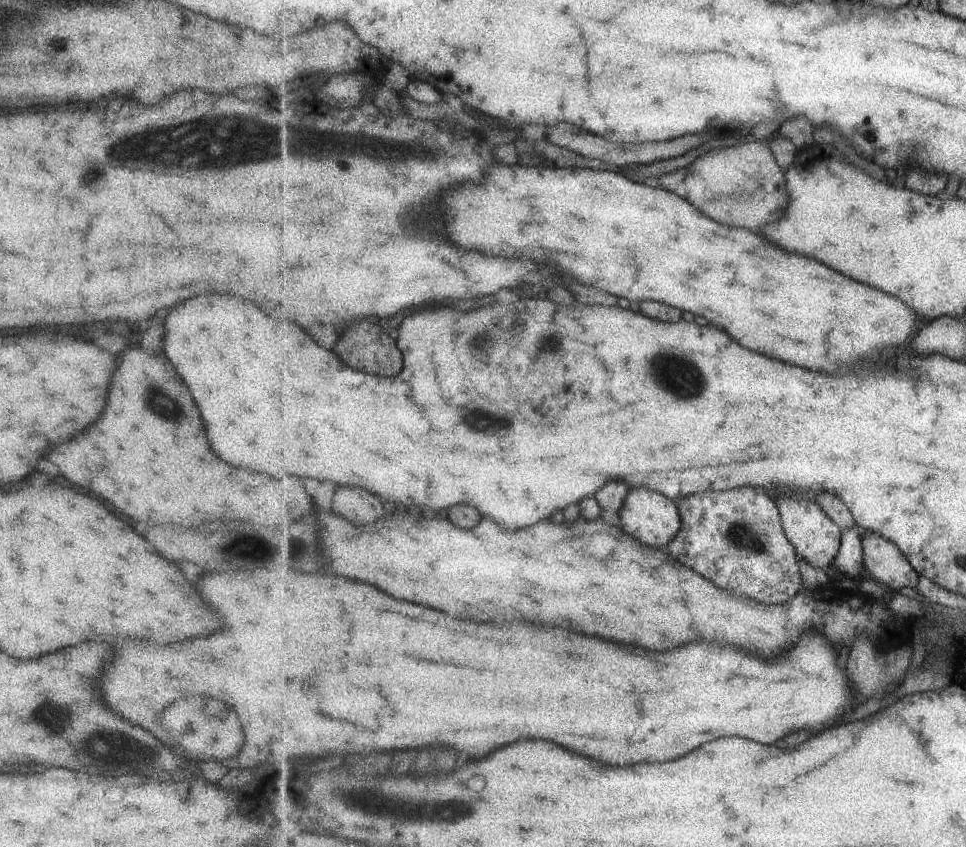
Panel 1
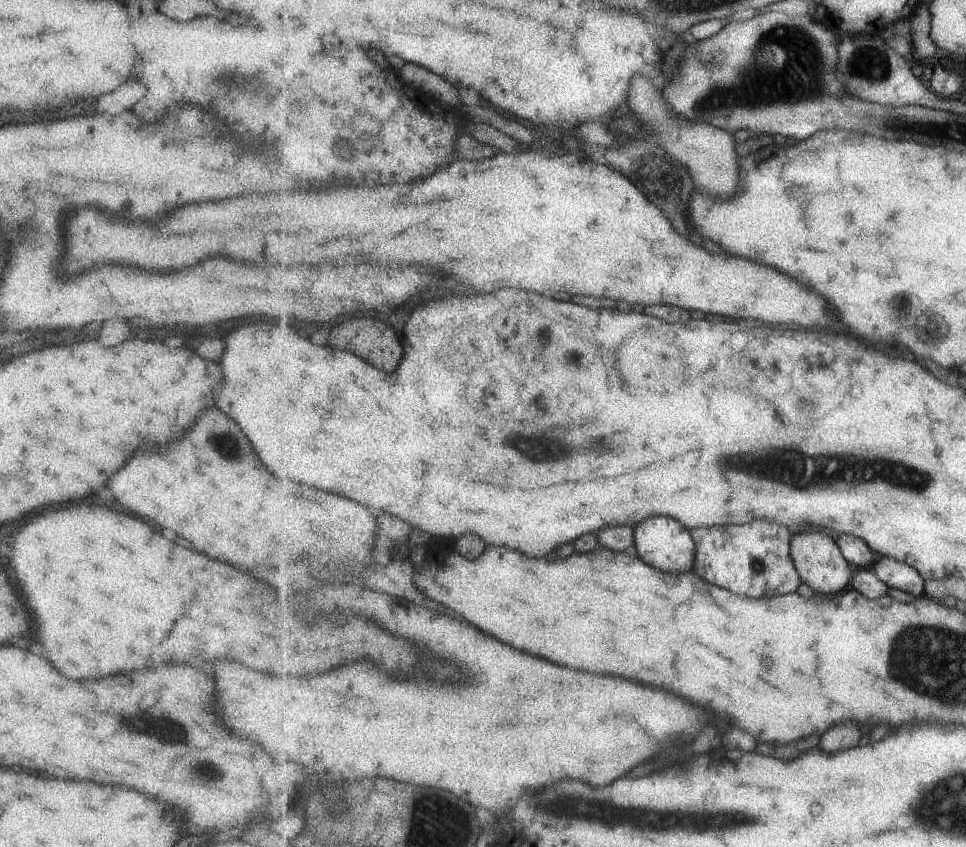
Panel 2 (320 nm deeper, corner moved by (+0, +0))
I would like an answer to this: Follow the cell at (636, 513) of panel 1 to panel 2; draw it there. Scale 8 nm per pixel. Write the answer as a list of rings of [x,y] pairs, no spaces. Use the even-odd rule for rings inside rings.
[[[650,516],[634,528],[636,548],[641,558],[665,572],[693,572],[697,556],[697,542],[682,522],[670,516]]]

